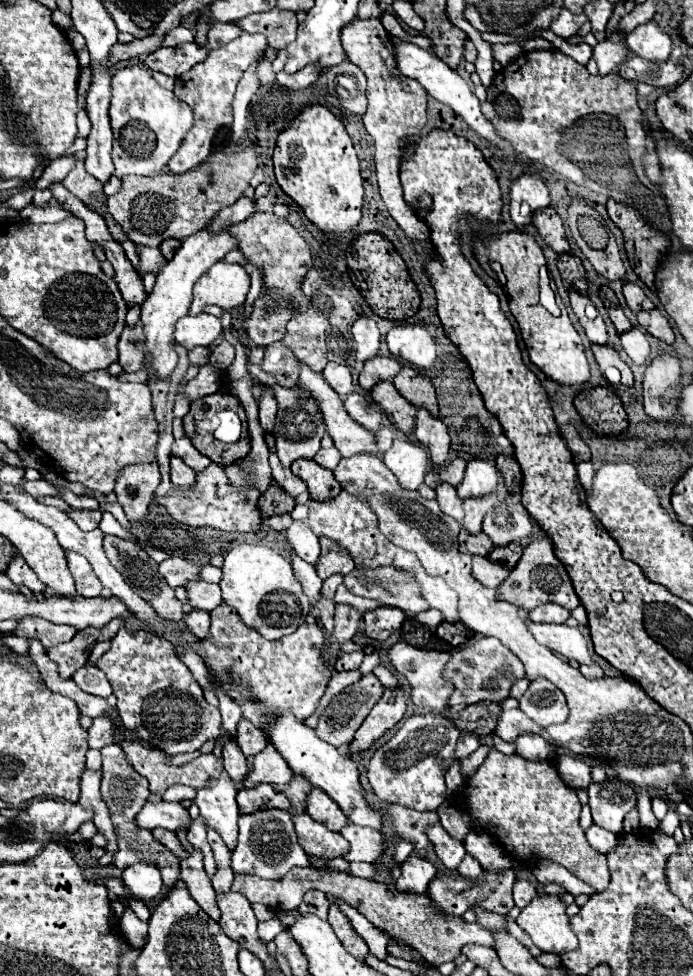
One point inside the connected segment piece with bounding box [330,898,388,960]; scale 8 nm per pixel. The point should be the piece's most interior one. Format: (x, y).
(376, 939)

